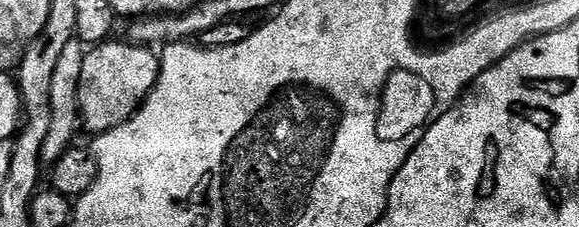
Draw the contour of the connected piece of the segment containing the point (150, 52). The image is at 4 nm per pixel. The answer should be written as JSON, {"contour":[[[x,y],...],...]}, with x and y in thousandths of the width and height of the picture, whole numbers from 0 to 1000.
{"contour":[[[181,181],[176,189],[164,194],[147,238],[145,264],[142,269],[142,339],[138,344],[138,370],[135,374],[135,454],[138,463],[138,537],[143,573],[149,581],[159,577],[161,599],[178,595],[181,577],[197,568],[204,551],[211,551],[228,511],[233,489],[240,489],[244,463],[249,458],[249,432],[266,392],[266,374],[273,357],[273,322],[276,317],[276,247],[261,207],[245,207],[226,181],[212,181],[214,189],[200,189],[202,181]]]}

